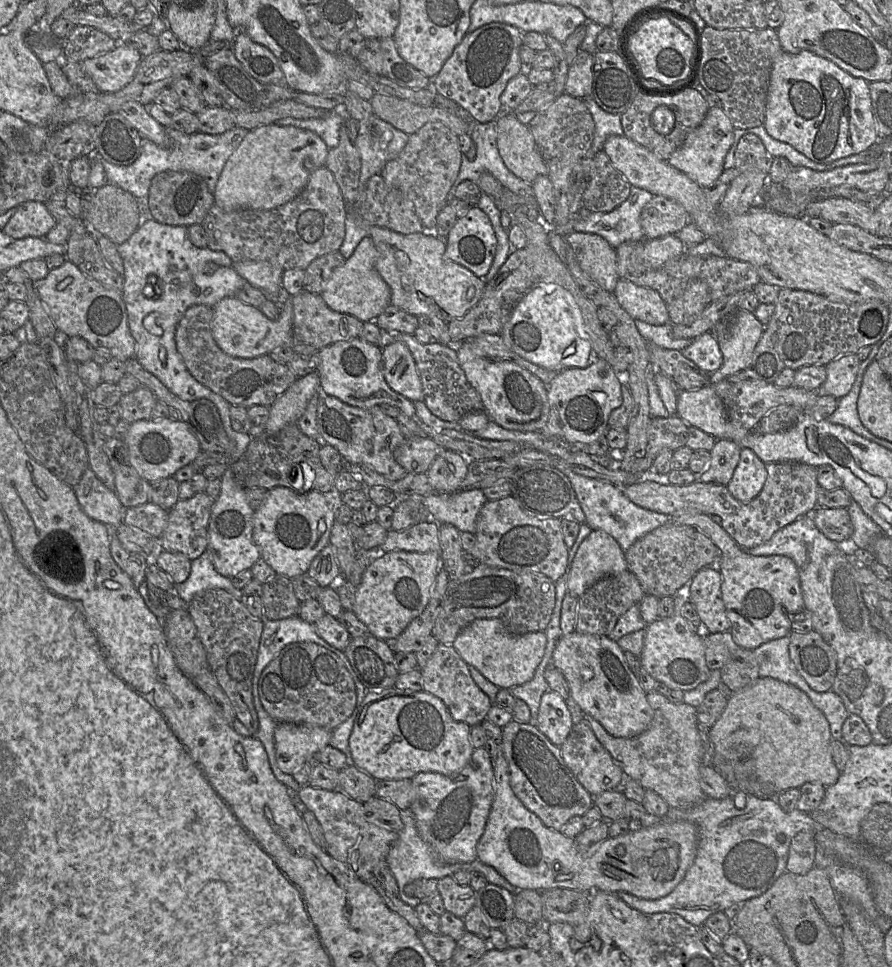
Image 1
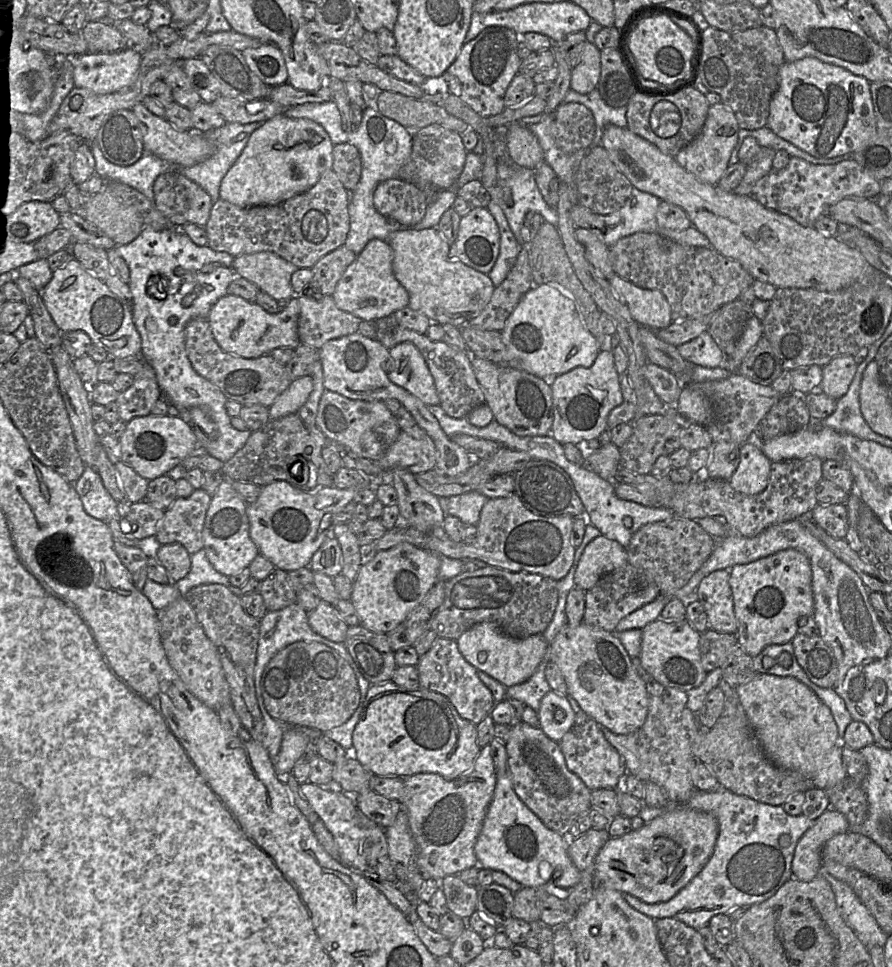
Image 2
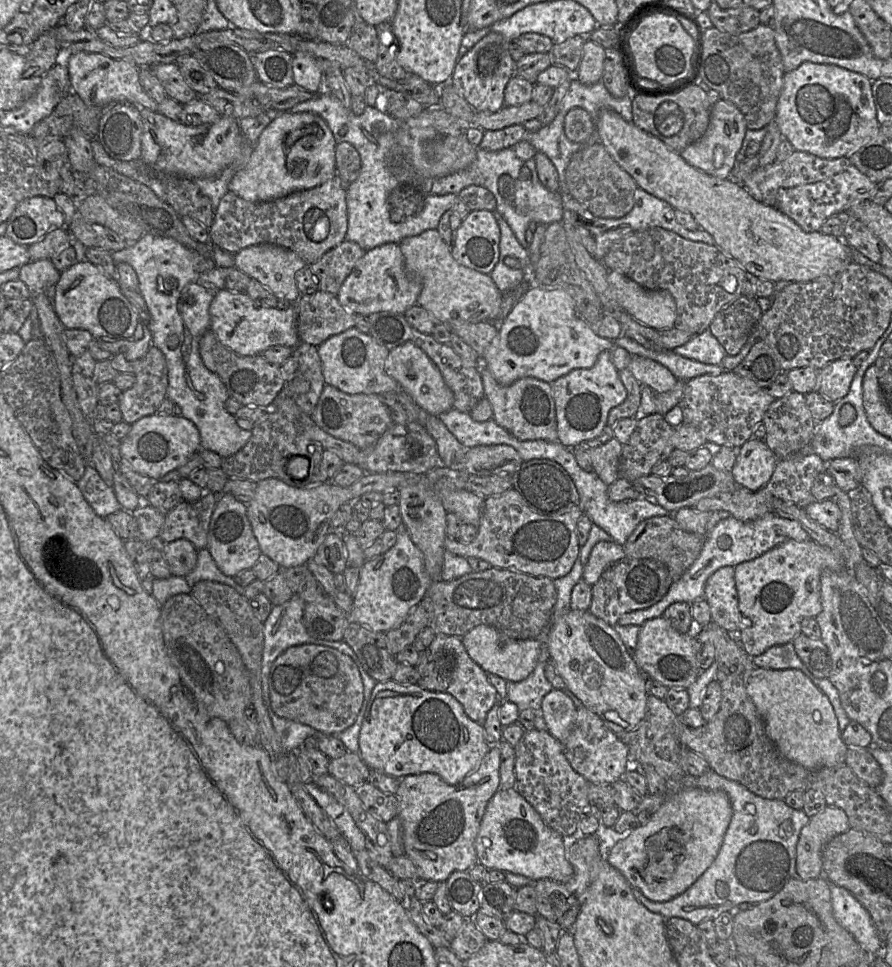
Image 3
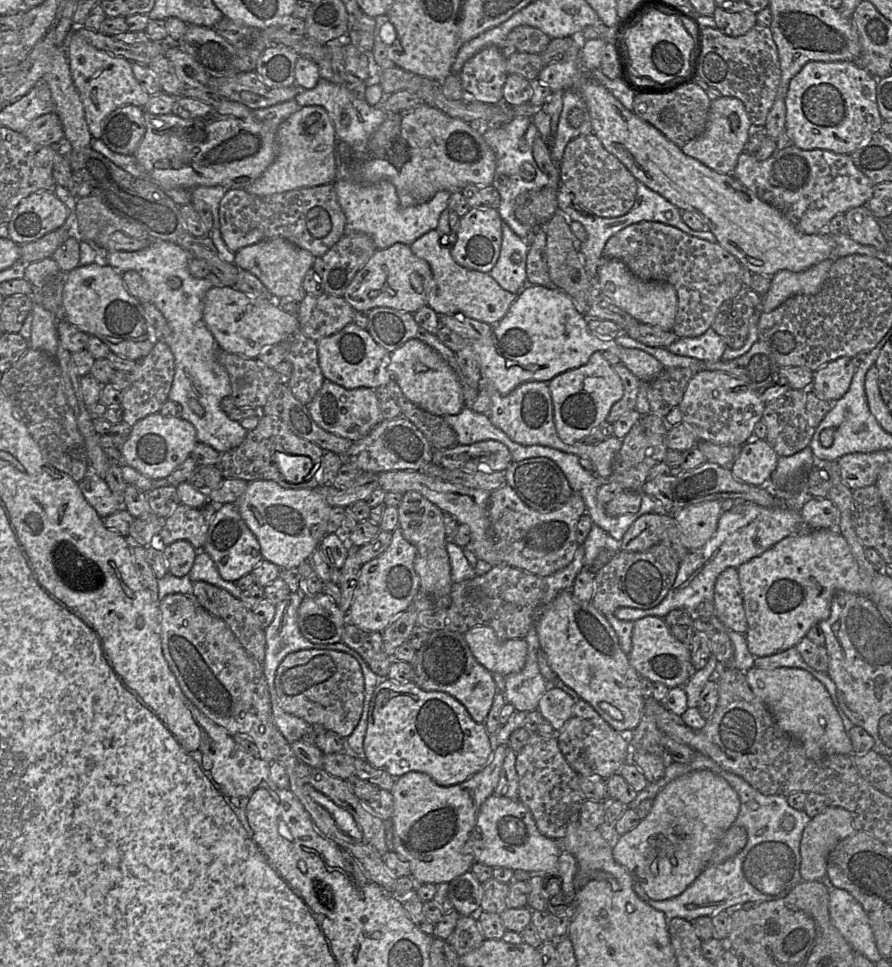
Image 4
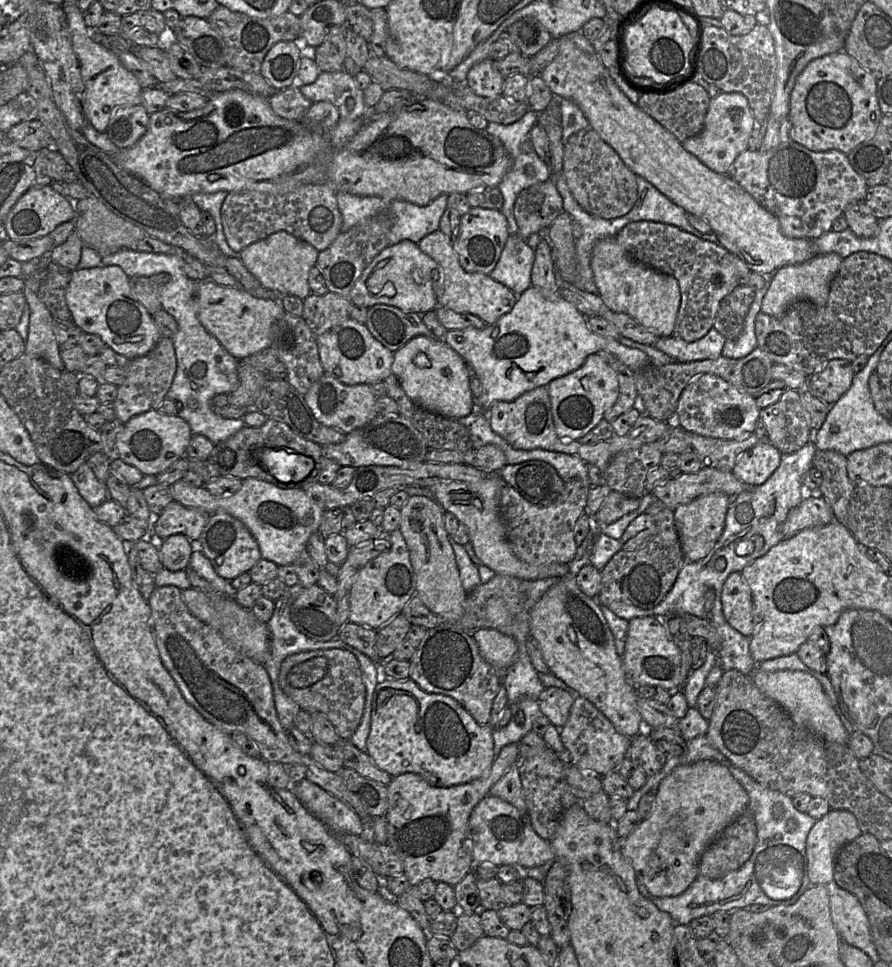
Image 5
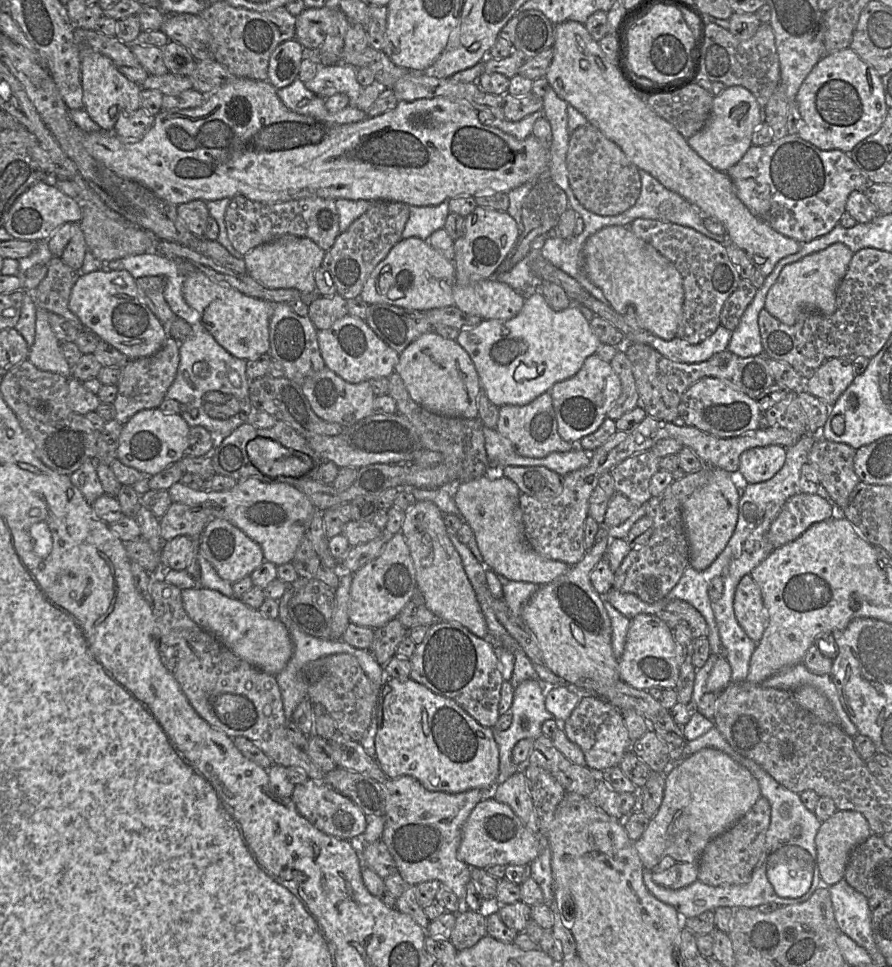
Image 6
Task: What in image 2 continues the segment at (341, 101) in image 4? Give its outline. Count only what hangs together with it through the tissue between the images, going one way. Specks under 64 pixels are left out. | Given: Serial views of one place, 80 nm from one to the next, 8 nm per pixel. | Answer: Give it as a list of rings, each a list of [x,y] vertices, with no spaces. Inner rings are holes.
[[[331,100],[323,103],[305,103],[286,110],[290,118],[307,118],[320,124],[328,133],[333,145],[348,143],[347,131],[342,127],[342,119],[336,103]]]

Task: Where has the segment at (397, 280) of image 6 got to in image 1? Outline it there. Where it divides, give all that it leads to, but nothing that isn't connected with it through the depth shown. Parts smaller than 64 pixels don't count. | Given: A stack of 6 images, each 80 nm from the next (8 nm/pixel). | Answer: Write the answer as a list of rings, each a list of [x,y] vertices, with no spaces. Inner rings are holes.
[[[369,236],[363,238],[353,255],[334,269],[321,293],[327,306],[335,312],[352,315],[363,323],[375,321],[391,305],[391,289],[376,269],[377,259],[373,240]]]

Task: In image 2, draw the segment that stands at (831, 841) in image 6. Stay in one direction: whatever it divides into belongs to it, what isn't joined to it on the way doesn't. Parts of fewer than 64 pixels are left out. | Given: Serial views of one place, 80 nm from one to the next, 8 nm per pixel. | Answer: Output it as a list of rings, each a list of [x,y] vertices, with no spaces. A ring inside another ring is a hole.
[[[830,808],[813,821],[799,839],[792,860],[792,873],[802,882],[813,880],[822,866],[822,849],[837,834],[849,831],[847,818]]]

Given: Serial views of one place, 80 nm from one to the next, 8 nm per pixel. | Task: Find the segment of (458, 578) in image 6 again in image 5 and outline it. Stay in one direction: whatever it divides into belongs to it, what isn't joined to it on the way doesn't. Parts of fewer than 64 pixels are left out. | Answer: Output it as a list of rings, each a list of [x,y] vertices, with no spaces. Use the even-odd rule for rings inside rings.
[[[410,496],[400,513],[399,529],[409,550],[417,596],[431,612],[446,619],[445,623],[457,623],[464,614],[468,593],[462,586],[450,535],[445,529],[444,509],[435,499]]]

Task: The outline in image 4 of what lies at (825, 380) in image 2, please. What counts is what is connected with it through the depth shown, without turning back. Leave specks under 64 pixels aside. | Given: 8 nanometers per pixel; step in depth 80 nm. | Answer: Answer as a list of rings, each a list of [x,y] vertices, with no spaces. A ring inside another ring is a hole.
[[[851,358],[830,361],[813,372],[811,389],[819,399],[835,403],[848,391],[855,371]]]

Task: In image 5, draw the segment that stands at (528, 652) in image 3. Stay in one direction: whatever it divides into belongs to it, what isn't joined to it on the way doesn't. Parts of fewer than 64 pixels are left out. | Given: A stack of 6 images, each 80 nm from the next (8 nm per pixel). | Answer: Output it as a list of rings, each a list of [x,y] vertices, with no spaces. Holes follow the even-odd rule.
[[[480,628],[473,632],[482,657],[497,670],[507,670],[515,661],[518,651],[516,640],[493,628]]]

